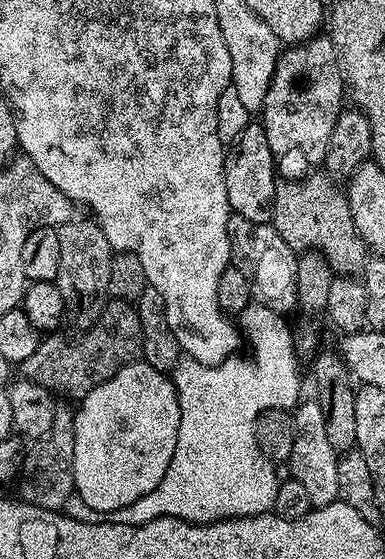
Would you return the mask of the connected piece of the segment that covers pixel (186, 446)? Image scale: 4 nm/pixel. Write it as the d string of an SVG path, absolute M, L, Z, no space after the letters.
M252 305L241 316L242 334L246 342L247 339L251 342L251 360L228 357L224 363L214 363L210 367L190 357L180 358L173 368L173 382L181 408L181 425L177 429L177 449L173 449L173 461L169 461L169 469L165 469L165 477L161 477L153 493L145 493L145 497L133 501L133 505L125 505L125 509L110 512L110 522L141 525L161 517L173 517L186 523L219 523L223 519L265 515L274 508L281 475L275 472L278 471L276 464L261 453L255 426L261 413L294 408L301 399L301 360L295 354L292 324L286 321L273 309Z

